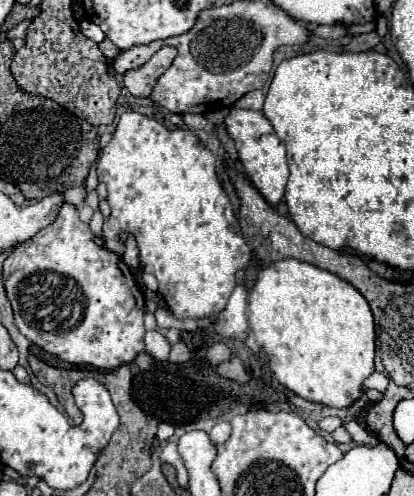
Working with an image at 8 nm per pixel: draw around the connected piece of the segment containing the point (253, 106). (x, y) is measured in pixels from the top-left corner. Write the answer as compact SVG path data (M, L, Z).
M252 90L248 94L244 94L234 106L236 108L250 108L250 110L262 110L262 104L264 104L264 92L262 90Z

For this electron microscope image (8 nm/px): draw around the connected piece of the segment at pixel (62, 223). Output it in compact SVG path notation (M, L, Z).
M64 202L52 224L18 244L2 264L2 278L18 330L46 352L76 366L90 364L96 370L114 370L144 352L144 294L122 258L94 242L94 234L78 218L76 206Z

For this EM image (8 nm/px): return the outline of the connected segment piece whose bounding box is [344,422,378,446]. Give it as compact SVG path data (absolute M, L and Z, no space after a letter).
M346 422L344 428L350 432L350 436L352 436L352 440L354 440L356 444L364 444L364 446L374 446L374 444L378 444L378 438L376 438L370 430L366 430L364 426L360 426L358 422Z

